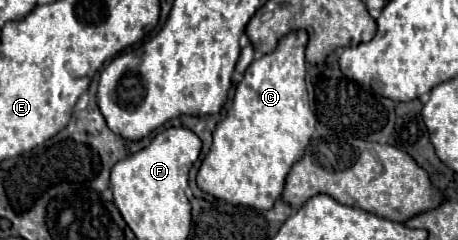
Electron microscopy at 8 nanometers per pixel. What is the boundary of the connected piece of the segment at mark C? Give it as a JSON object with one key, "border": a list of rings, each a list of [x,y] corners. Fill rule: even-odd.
{"border":[[[293,31],[279,41],[273,53],[267,53],[249,65],[241,83],[235,89],[233,107],[227,113],[227,117],[221,123],[217,123],[211,151],[203,159],[201,169],[197,173],[197,185],[201,191],[211,193],[213,197],[223,199],[231,205],[245,205],[261,211],[271,209],[275,201],[281,197],[285,179],[293,163],[299,161],[299,157],[303,157],[317,123],[305,83],[305,48],[308,40],[309,36],[305,31]]]}

